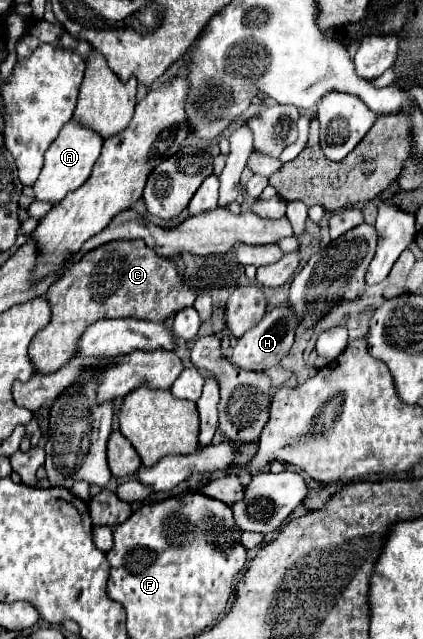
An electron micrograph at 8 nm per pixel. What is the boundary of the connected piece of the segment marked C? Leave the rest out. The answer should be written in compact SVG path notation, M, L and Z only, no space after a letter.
M112 241L82 255L58 281L46 291L52 307L50 323L40 329L28 349L28 357L40 375L58 371L78 351L78 341L88 325L100 319L136 317L164 321L178 311L192 307L196 299L194 285L180 277L172 259L160 257L144 241Z

